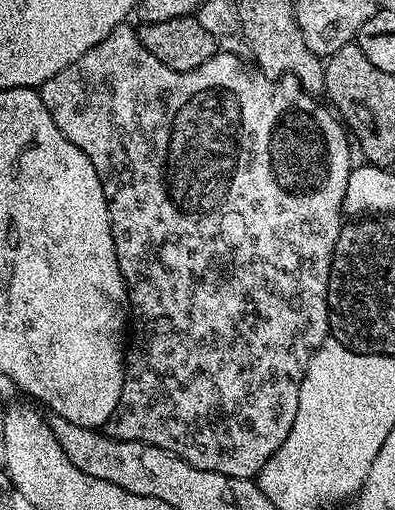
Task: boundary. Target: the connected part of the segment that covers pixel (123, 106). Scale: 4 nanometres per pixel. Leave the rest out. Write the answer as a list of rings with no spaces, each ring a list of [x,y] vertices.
[[[122,24],[116,26],[103,40],[99,40],[99,44],[95,44],[87,52],[83,52],[83,56],[79,56],[79,60],[75,60],[75,64],[67,64],[67,68],[63,68],[63,72],[51,76],[51,80],[47,80],[39,87],[43,104],[47,108],[47,112],[51,112],[51,120],[55,120],[59,132],[63,132],[63,136],[67,136],[67,140],[71,140],[71,144],[75,144],[75,148],[79,148],[83,152],[83,156],[87,156],[87,160],[91,160],[91,164],[95,164],[97,174],[103,184],[105,199],[109,205],[109,223],[111,224],[119,268],[121,269],[125,286],[129,290],[131,341],[128,343],[125,352],[125,379],[119,396],[119,404],[108,420],[107,433],[111,438],[135,440],[136,442],[146,442],[152,446],[158,446],[175,456],[179,456],[183,461],[191,463],[195,468],[219,472],[232,478],[253,478],[257,476],[272,454],[283,444],[283,440],[287,440],[291,428],[295,424],[295,412],[299,408],[299,388],[303,384],[303,376],[307,372],[309,361],[312,360],[314,352],[323,345],[326,338],[330,337],[329,301],[327,300],[329,273],[331,272],[333,249],[343,225],[345,193],[347,192],[349,171],[351,169],[351,161],[349,162],[351,138],[336,113],[324,101],[321,101],[322,103],[316,102],[318,99],[312,93],[306,91],[296,77],[286,76],[276,80],[268,78],[267,75],[262,74],[259,69],[254,68],[248,62],[249,67],[243,58],[236,53],[218,52],[213,55],[211,60],[199,64],[199,68],[194,70],[172,70],[167,68],[167,64],[163,64],[163,60],[155,60],[155,56],[151,56],[151,52],[147,52],[147,48],[143,48],[141,35],[136,29],[132,30],[129,24]]]

